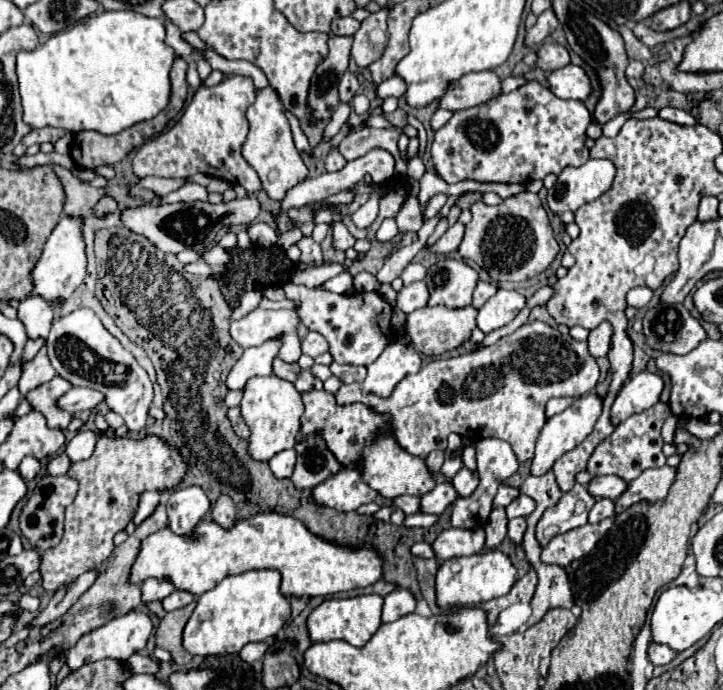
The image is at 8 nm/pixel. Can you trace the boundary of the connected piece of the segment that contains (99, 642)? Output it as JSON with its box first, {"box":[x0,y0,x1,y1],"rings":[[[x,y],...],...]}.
{"box":[67,610,153,670],"rings":[[[131,610],[125,616],[117,616],[117,618],[109,620],[109,624],[103,624],[101,628],[95,628],[93,632],[81,636],[79,642],[67,652],[67,664],[69,664],[71,670],[77,670],[83,664],[103,660],[103,658],[115,658],[115,660],[125,662],[131,654],[145,648],[151,632],[153,632],[151,618],[141,610]]]}

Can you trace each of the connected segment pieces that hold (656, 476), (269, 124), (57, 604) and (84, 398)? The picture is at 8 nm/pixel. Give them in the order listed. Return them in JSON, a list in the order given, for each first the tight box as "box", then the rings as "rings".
[{"box":[615,464,677,512],"rings":[[[667,464],[661,468],[645,470],[637,480],[633,480],[629,484],[627,492],[621,498],[617,498],[615,510],[623,512],[631,504],[637,504],[641,500],[645,500],[645,502],[663,500],[667,496],[667,490],[671,488],[671,484],[675,480],[675,474],[677,474],[677,468],[667,466]]]},{"box":[243,86,307,200],"rings":[[[269,86],[265,90],[257,90],[257,100],[247,108],[247,120],[249,120],[249,136],[243,144],[243,158],[255,168],[255,172],[261,178],[263,190],[273,200],[283,200],[285,192],[289,188],[297,186],[301,180],[307,178],[307,166],[301,160],[299,150],[293,144],[289,122],[283,114],[283,104],[277,96],[277,92]]]},{"box":[31,568,97,626],"rings":[[[91,568],[89,572],[83,572],[73,584],[67,584],[65,588],[59,588],[55,592],[55,596],[51,598],[49,606],[45,610],[41,610],[39,616],[31,624],[43,626],[43,624],[49,624],[49,622],[61,618],[79,600],[79,596],[89,590],[89,584],[93,584],[93,580],[97,580],[97,568]]]},{"box":[59,388,105,414],"rings":[[[71,388],[61,400],[59,400],[59,408],[77,414],[81,410],[93,410],[97,404],[101,404],[105,400],[105,396],[101,396],[101,392],[93,390],[93,388]]]}]

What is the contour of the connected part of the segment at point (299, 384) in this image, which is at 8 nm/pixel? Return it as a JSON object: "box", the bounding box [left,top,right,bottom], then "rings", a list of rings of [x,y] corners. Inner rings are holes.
{"box":[295,370,313,392],"rings":[[[303,370],[301,374],[299,374],[299,378],[297,378],[297,382],[295,382],[295,388],[299,390],[299,392],[311,392],[313,390],[313,374],[311,374],[311,370]]]}

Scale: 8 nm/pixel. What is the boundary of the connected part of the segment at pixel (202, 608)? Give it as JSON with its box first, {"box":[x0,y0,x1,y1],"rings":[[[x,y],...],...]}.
{"box":[183,570,291,656],"rings":[[[277,570],[231,574],[213,590],[197,598],[197,606],[183,632],[183,646],[193,656],[237,654],[249,642],[261,642],[275,636],[289,616],[291,604],[281,594],[281,574]]]}

